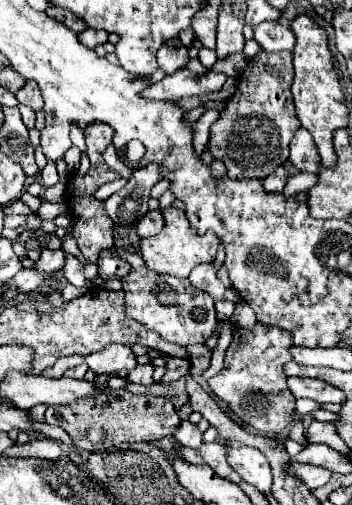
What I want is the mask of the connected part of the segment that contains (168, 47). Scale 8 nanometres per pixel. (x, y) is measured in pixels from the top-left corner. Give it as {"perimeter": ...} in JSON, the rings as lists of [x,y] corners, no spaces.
{"perimeter":[[[173,38],[173,42],[165,42],[157,52],[157,64],[161,70],[165,70],[165,74],[177,72],[189,60],[187,48],[183,44],[175,44],[175,42],[181,42],[181,40]]]}

